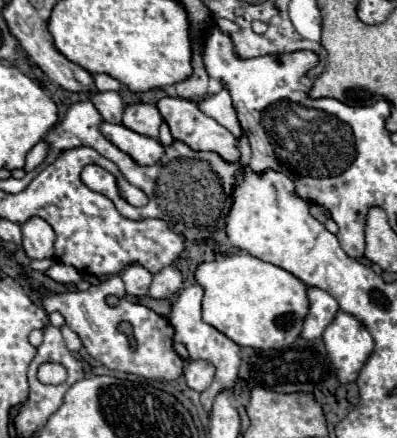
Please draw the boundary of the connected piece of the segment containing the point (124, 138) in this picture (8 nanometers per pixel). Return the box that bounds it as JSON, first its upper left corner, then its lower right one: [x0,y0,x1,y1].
[100,122,164,166]

